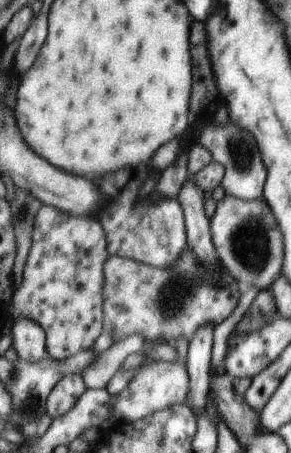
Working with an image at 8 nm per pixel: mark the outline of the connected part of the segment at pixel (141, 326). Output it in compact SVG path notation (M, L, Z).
M188 244L167 267L110 255L105 264L104 312L113 327L114 343L132 335L144 335L154 343L173 344L183 338L190 344L198 331L222 324L236 310L243 288L228 270L217 287L204 280L206 274Z

